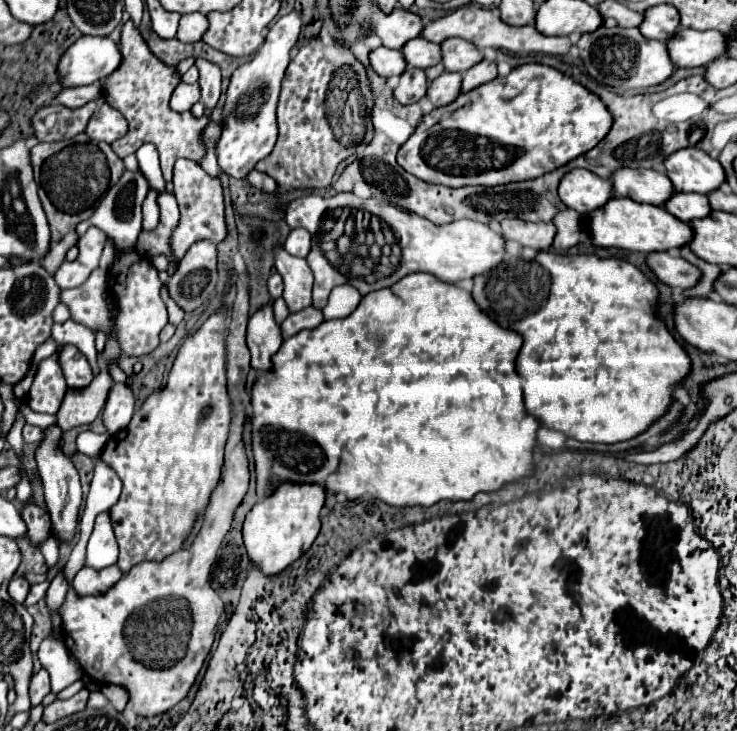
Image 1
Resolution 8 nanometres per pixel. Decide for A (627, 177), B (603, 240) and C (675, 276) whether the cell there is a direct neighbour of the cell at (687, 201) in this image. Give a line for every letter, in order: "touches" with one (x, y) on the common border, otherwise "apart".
A: touches (668, 198)
B: touches (673, 214)
C: apart

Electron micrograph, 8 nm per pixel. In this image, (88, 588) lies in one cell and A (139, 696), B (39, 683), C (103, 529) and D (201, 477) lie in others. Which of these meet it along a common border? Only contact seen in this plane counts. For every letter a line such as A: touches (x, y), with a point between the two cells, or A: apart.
A: touches (95, 594)
B: apart
C: touches (98, 568)
D: touches (119, 568)

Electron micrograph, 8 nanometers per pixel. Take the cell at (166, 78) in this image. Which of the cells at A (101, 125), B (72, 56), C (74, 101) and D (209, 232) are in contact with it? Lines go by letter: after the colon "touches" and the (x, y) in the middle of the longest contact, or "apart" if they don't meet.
A: touches (121, 114)
B: touches (118, 66)
C: touches (102, 90)
D: touches (177, 159)

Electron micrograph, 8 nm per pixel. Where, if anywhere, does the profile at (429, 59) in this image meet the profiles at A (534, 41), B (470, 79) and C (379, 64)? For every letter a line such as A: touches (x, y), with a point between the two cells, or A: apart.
A: touches (429, 40)
B: apart
C: touches (403, 58)

